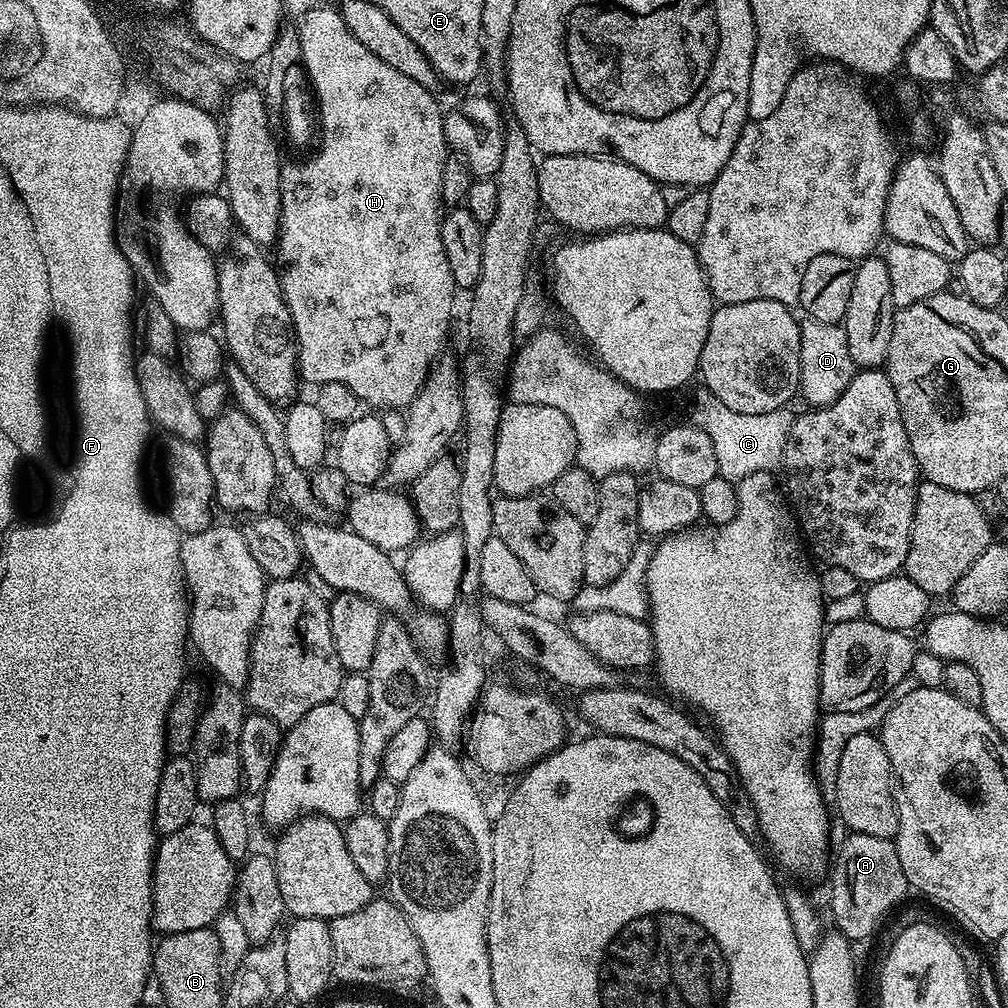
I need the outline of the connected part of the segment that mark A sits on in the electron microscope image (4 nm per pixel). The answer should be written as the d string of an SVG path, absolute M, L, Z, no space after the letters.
M853 832L845 835L844 841L835 849L834 863L832 868L832 920L834 923L835 931L840 932L849 942L857 942L856 940L864 940L876 927L880 924L880 919L903 898L907 892L910 892L910 885L906 877L904 877L904 871L902 870L902 862L898 862L898 854L896 853L896 846L892 840L886 838L870 838L870 834L858 834Z

